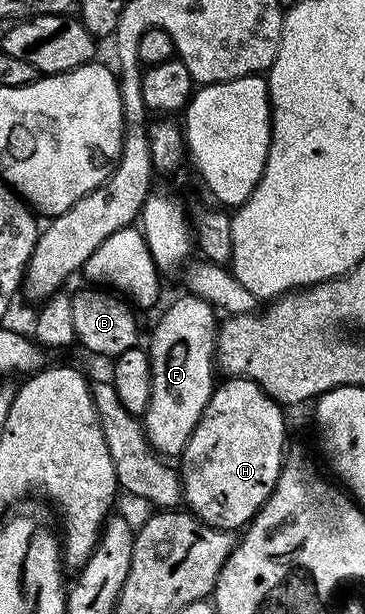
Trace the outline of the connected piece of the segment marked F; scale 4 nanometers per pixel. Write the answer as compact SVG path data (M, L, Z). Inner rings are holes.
M178 297L162 313L150 333L152 395L144 414L144 428L150 446L167 458L177 458L184 451L208 399L214 394L219 314L202 298Z

